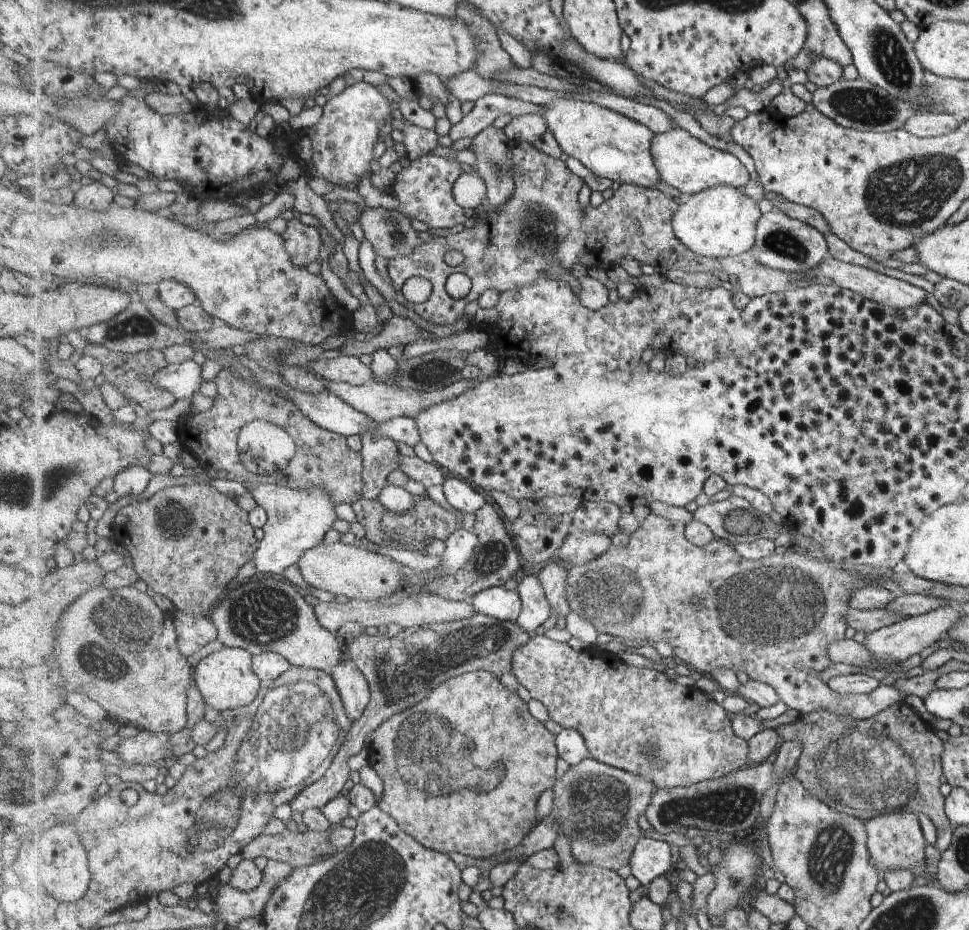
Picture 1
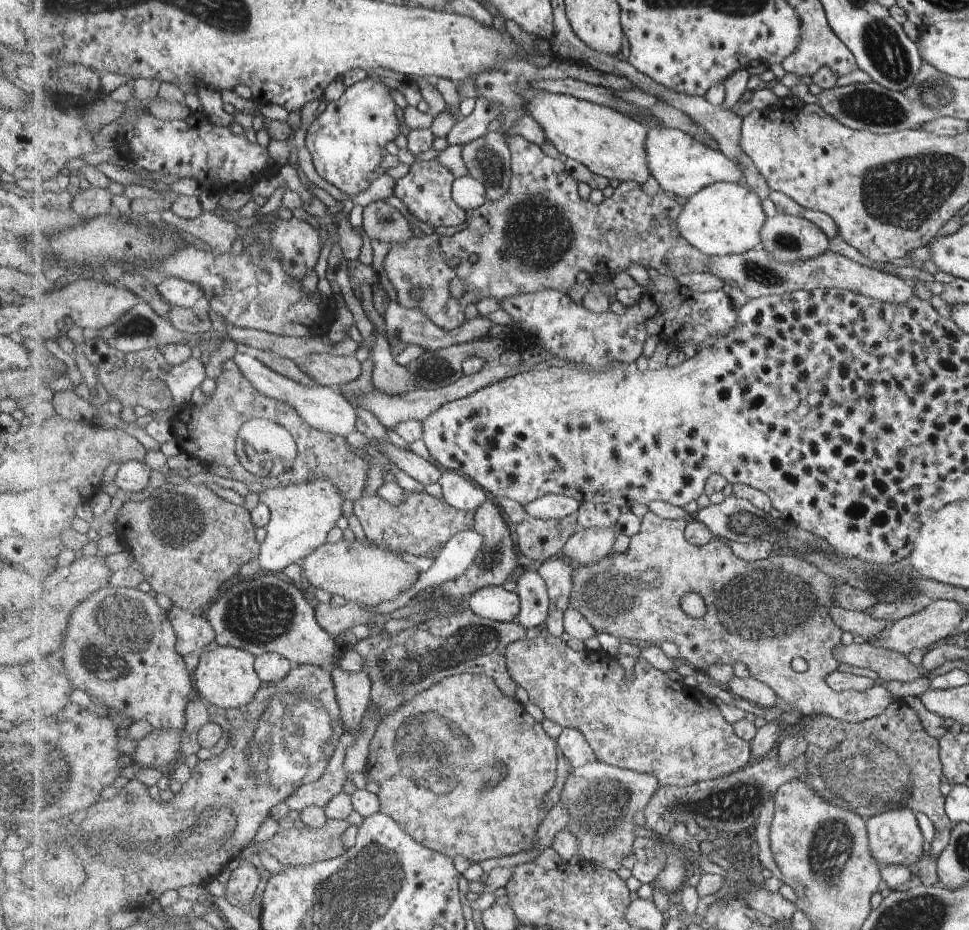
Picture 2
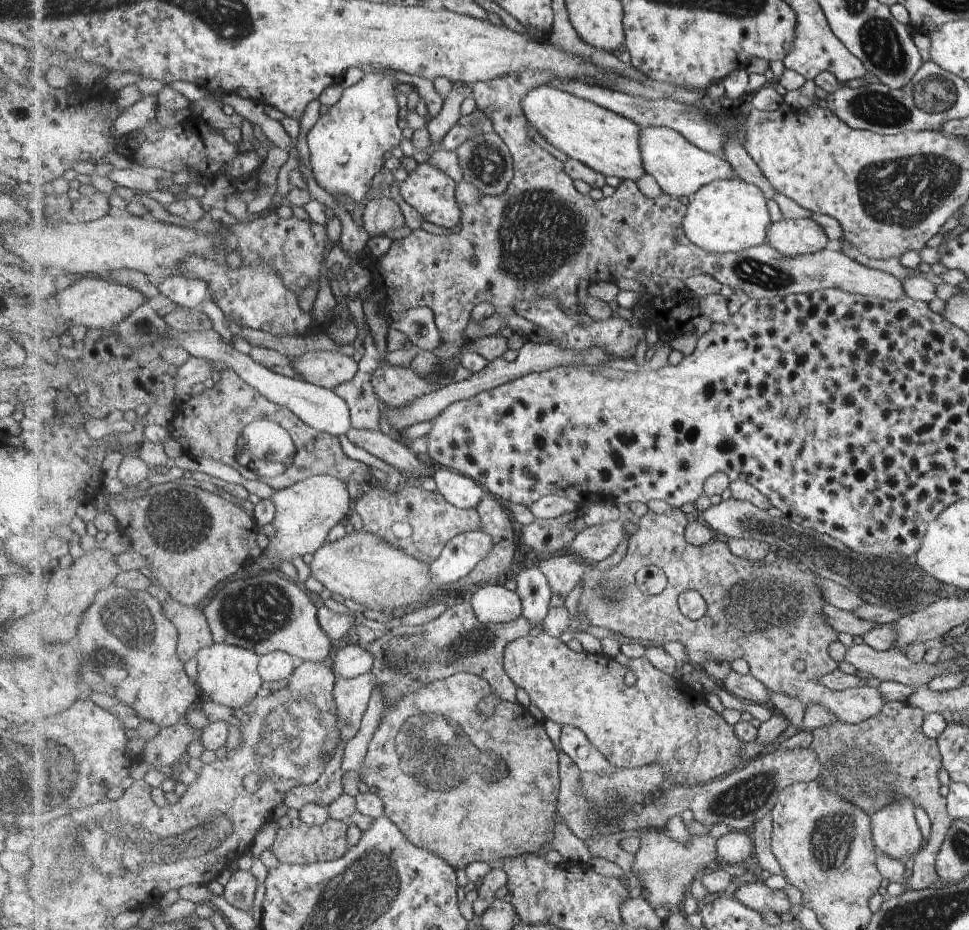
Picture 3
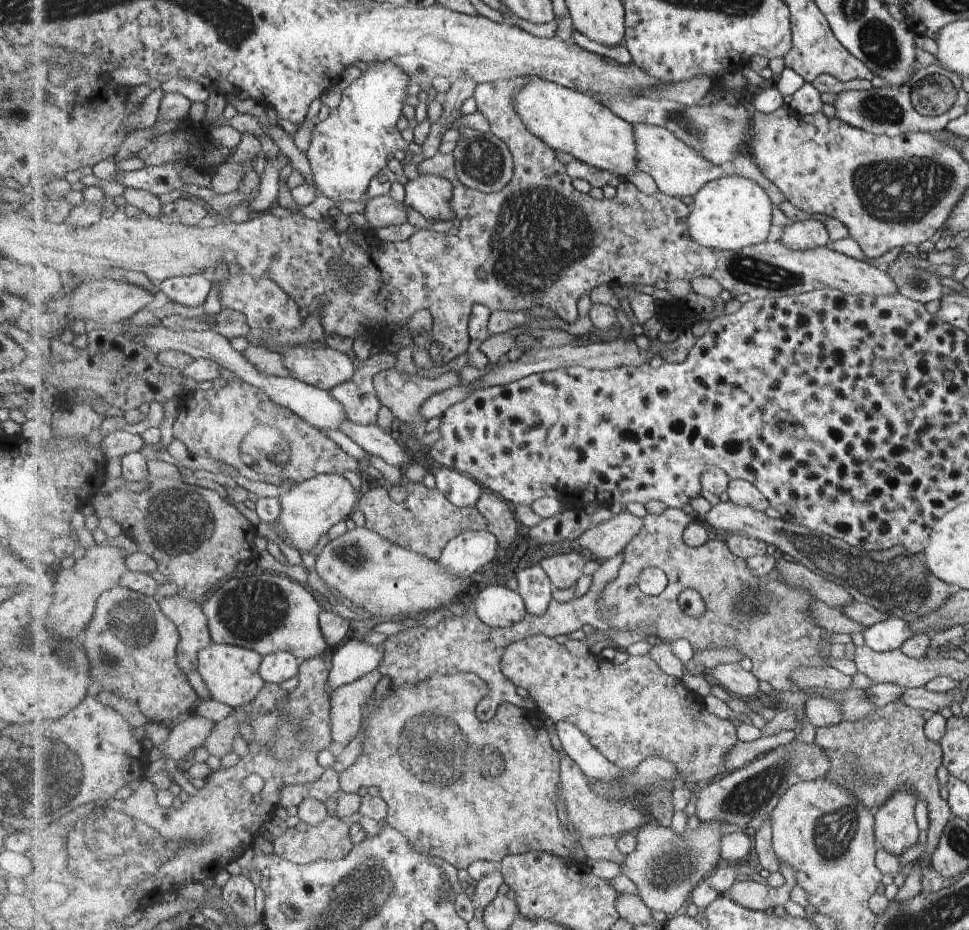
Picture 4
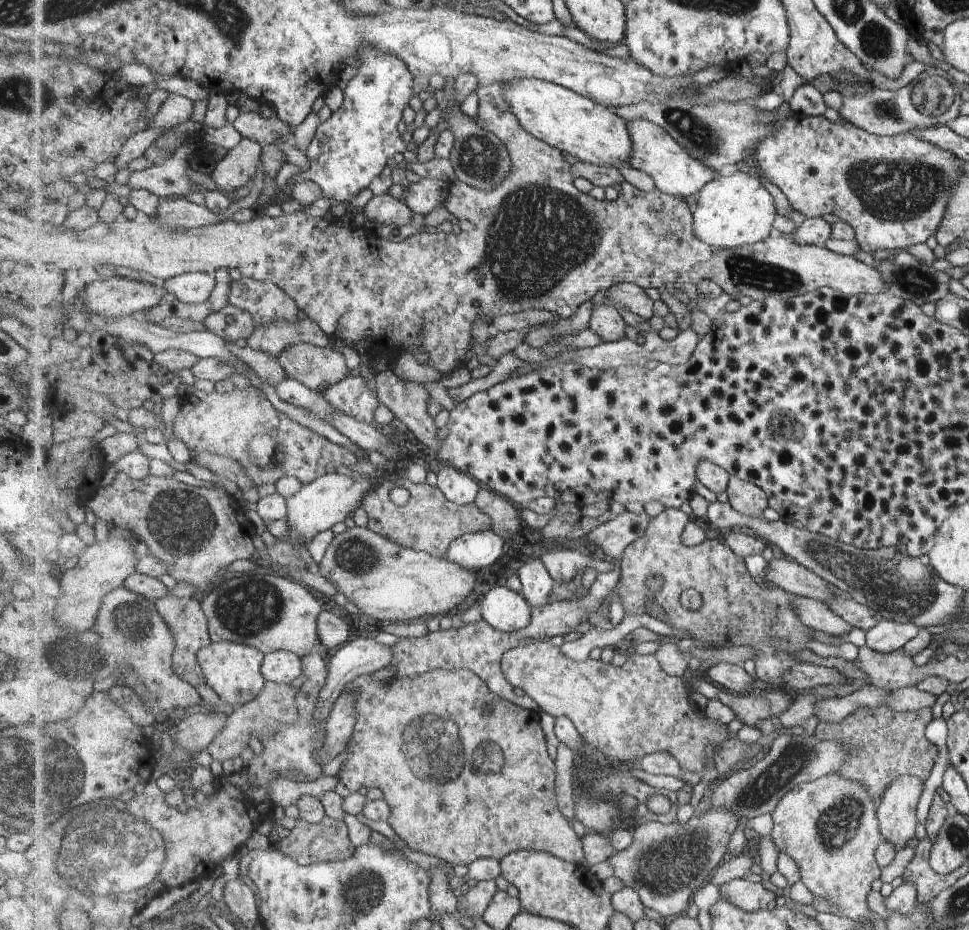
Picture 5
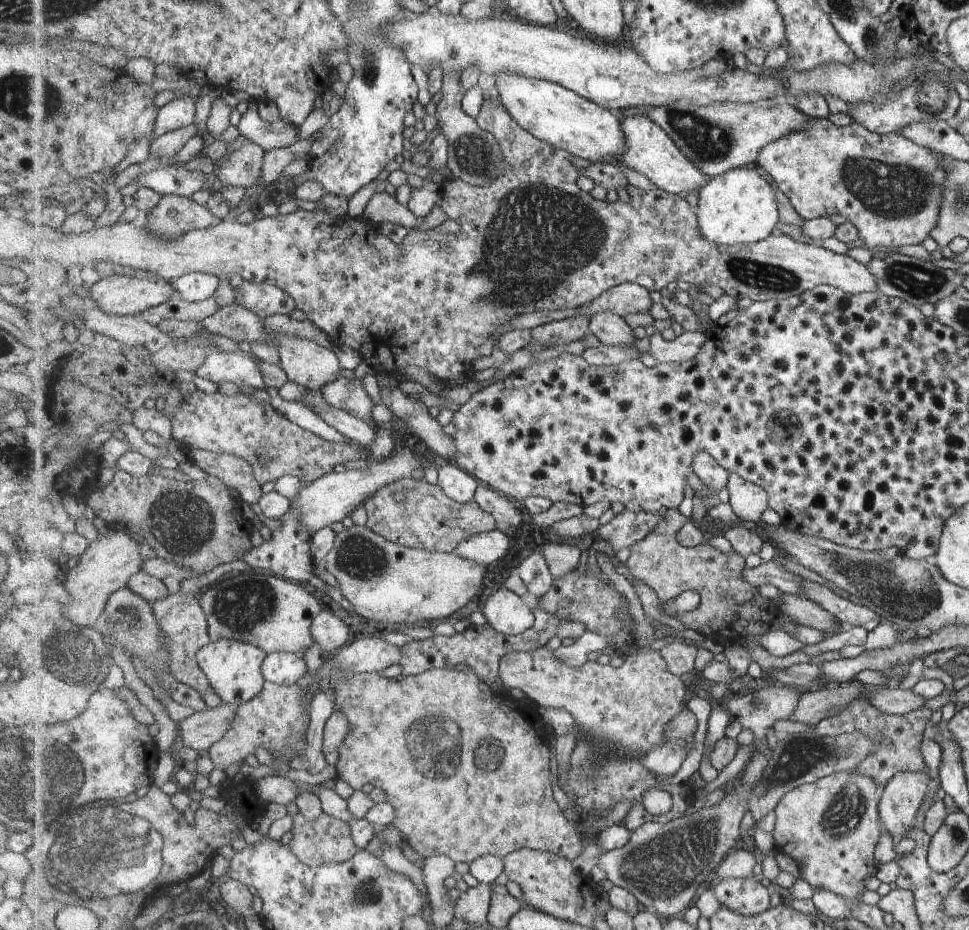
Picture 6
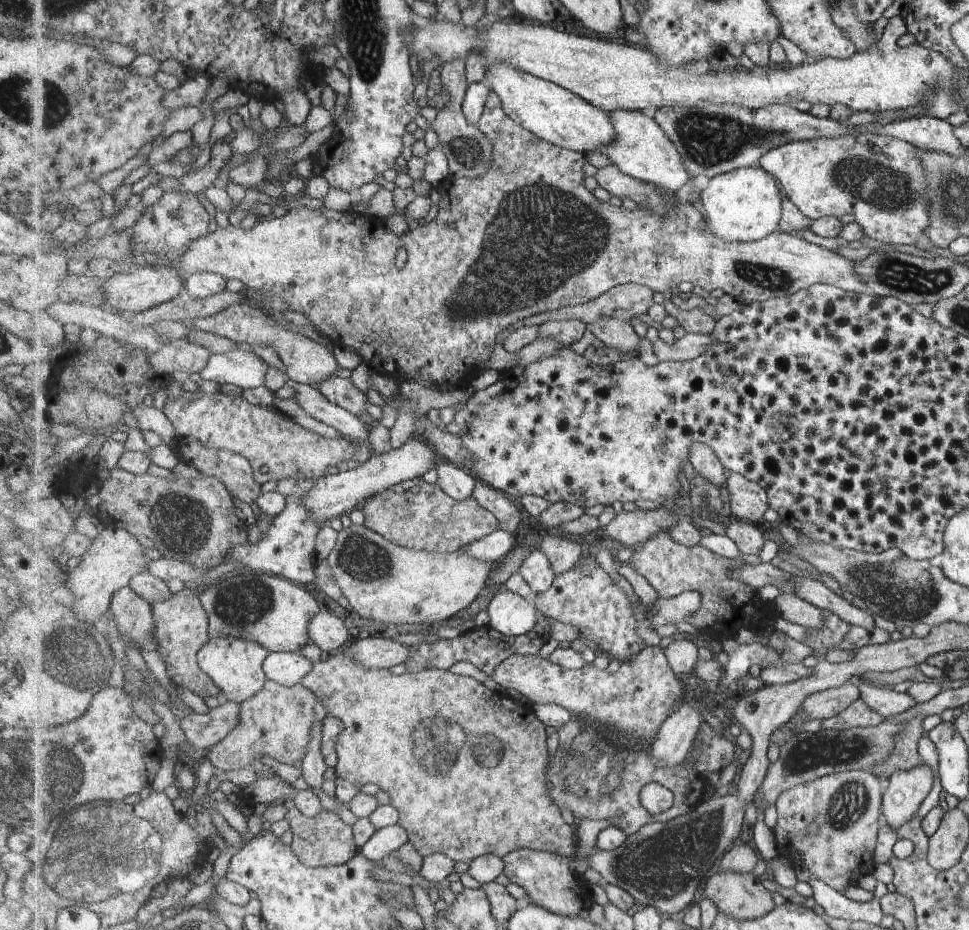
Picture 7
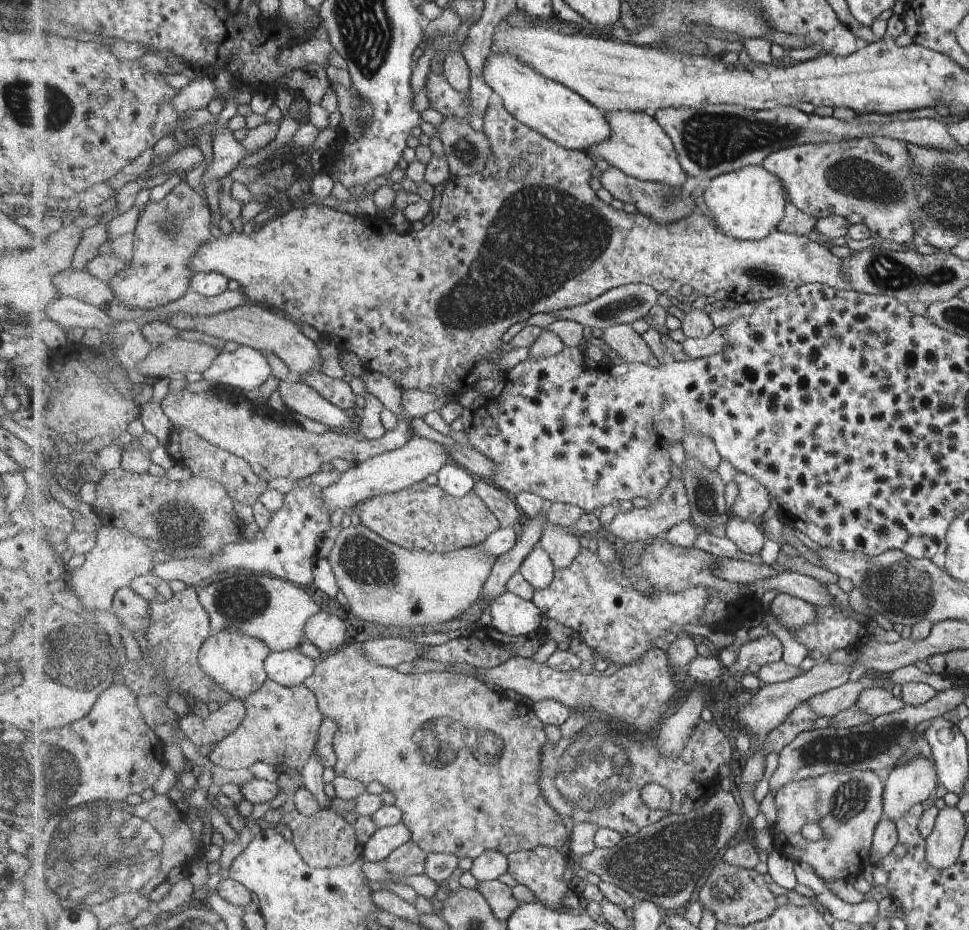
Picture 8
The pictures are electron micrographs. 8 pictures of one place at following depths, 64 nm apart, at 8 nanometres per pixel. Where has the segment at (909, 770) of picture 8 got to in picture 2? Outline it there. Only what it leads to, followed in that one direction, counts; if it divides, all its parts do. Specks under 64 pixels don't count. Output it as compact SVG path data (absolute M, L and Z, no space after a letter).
M897 807L873 815L868 820L868 833L879 865L915 863L923 852L921 832L909 807Z

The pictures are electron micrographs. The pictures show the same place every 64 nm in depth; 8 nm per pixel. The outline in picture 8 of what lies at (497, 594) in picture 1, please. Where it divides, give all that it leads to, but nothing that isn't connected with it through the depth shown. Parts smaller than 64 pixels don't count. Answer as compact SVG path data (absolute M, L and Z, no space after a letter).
M505 592L492 602L489 613L492 630L509 637L536 633L543 622L543 614L533 601L525 600L513 592Z

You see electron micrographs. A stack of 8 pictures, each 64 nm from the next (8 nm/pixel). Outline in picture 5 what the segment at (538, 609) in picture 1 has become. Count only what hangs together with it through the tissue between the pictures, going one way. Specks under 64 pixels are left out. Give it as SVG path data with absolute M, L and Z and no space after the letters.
M534 555L518 569L523 585L523 594L535 607L550 602L550 596L557 584L549 574L542 557Z

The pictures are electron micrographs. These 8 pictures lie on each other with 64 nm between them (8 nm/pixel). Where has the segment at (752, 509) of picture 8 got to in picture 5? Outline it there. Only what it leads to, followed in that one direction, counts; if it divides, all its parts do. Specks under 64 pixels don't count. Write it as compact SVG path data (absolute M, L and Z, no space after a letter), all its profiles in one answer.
M738 476L730 477L727 493L733 508L744 515L761 517L770 506L765 490Z

